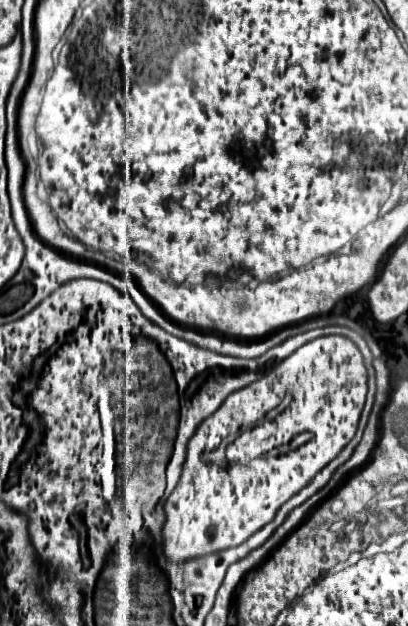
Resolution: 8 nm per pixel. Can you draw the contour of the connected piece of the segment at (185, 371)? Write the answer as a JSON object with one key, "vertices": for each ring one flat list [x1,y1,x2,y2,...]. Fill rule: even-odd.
{"vertices":[[133,302,129,304,129,312,127,312,127,308,121,312,121,322,127,322,127,324,125,324,125,326,121,326,121,324,111,326,111,324,115,324,115,322,105,322,105,324,109,324,109,326,107,326,107,332,105,332,107,338,109,338,109,344,125,344,125,342,129,342,131,338,141,336,141,334,147,336,147,338,153,338,153,340,159,344,161,352,165,352,165,356,167,356,167,360,169,360,169,364,171,364,171,368,173,368,175,380,177,380,177,384,179,384,181,420,183,420,183,422,179,422,177,444,175,444,171,462,169,462,169,466,167,466,167,490,165,490,165,496,169,496,169,494,175,490,175,486,177,486,177,482,179,482,179,478,181,478,181,470,183,470,185,456,187,456,187,444,189,444,191,436,195,434,195,430,199,428,199,424,201,424,207,416,211,416,211,414,223,404,223,400,225,400,231,392,241,390,241,388,245,388,247,384,259,380,269,368,273,368,273,366,279,364,281,360,285,360,289,354,293,354,299,346,307,344,309,340,319,338,319,336,325,336,325,334,341,334,341,336,351,338,351,340,357,344,357,348,361,350,363,360,365,360,365,366,367,366,367,370,369,370,369,376,373,378,371,352,369,352,365,340,363,340,357,332,353,332,353,330,349,330,349,328,345,328,345,326,315,328,315,330,309,330,309,332,303,332,303,334,297,334,297,336,287,338,287,340,281,342,279,346,275,346,275,348,271,348,269,352,265,352,265,356,259,356,259,358,253,358,253,360,243,360,243,358,233,358,233,356,221,356,221,354,217,354,217,352,209,352,207,348,197,348,195,344,189,344,187,340,181,340,181,338,177,338,177,336,171,336,171,334,165,332,163,328,157,328,151,320,145,320,145,316,141,316,139,308,135,308]]}

